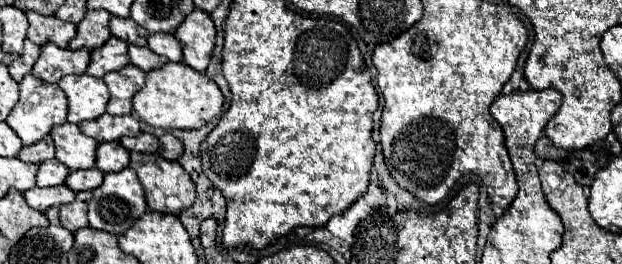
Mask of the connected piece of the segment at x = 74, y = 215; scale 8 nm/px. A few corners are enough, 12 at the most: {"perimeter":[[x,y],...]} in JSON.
{"perimeter":[[79,192],[75,202],[63,204],[61,224],[77,232],[87,222],[91,192]]}

